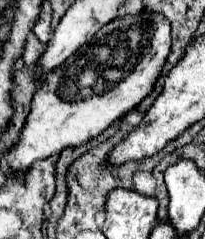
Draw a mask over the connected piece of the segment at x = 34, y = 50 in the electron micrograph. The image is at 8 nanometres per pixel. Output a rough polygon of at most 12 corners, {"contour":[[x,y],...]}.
{"contour":[[35,34],[25,42],[25,66],[31,66],[41,56],[45,46]]}

